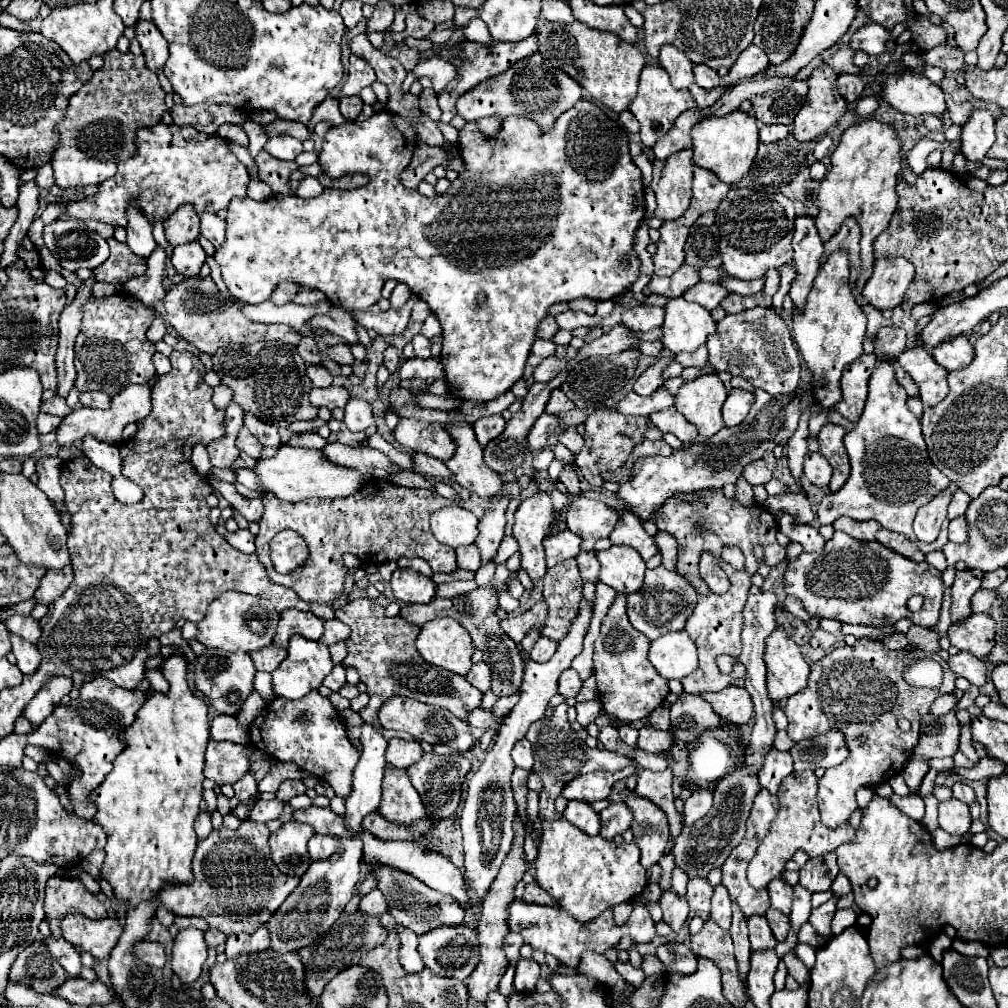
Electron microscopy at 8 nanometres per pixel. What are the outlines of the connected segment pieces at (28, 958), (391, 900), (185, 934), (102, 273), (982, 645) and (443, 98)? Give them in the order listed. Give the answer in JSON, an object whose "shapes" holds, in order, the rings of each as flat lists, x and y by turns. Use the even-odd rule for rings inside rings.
{"shapes":[[[42,941,26,947,10,969,10,981,26,983,38,993,52,993,66,981,66,971,48,953]],[[372,865,372,875,378,879,378,889,386,897,388,909,398,925,414,931,416,935,422,935,430,929,436,929,438,925,462,925,464,923,464,909,460,903,456,903,450,895,438,893,418,881,416,877,402,873,400,869,382,869,382,865]],[[188,927,176,935,170,963,182,983,192,983,200,977,206,957,208,955,206,955,206,943,202,931]],[[114,237,108,239,110,257,96,269,96,279,112,285,122,285,128,279,143,275,146,272,146,259,130,253,126,243,118,243]],[[978,613,968,617,962,625,952,625,948,631,948,639,960,651,968,651,974,657,986,661,990,649,994,647,996,621,990,615]],[[530,35,528,39,518,41,518,43,514,43,514,45,510,45,510,43,500,43,500,41,492,41,492,43,488,43,488,45,464,41,464,43,458,45,458,47,442,49,442,51,440,51,440,59,458,57,458,59,462,61,456,79,452,79,452,81,438,93,438,105,440,105,440,111,442,111,442,123,450,123,450,121,454,119,454,115,456,115,454,105,456,105,456,101,458,101,458,97,460,97,462,93,470,91,472,87,476,87,478,83,482,83,482,81,486,81,486,79,490,79,490,77,496,77,496,75,504,73,504,71,510,67,510,63,516,63,516,61,520,61,520,59,524,59,524,57,534,55,536,49,538,49,538,41,536,41,534,35]]]}

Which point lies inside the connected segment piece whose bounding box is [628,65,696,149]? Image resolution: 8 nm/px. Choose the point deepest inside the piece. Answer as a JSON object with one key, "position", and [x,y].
{"position":[657,105]}

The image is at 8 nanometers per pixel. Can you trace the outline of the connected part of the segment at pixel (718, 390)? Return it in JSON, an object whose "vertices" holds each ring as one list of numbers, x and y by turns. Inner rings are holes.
{"vertices":[[708,373,694,381,686,381,676,395,674,407,696,425,702,437,712,437,724,427,720,409,726,397,728,391,724,383,714,373]]}

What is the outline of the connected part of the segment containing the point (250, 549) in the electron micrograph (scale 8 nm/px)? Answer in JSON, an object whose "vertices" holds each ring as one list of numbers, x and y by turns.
{"vertices":[[221,524,216,525,214,528,216,532,220,533,238,551,242,551,242,553,254,553,256,551,256,547,254,547,254,535,248,529,238,529,236,533,230,533]]}

